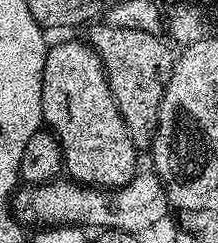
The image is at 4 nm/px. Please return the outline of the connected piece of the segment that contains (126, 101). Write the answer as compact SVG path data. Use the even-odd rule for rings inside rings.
M108 22L91 23L87 31L87 43L94 47L101 58L109 89L112 90L113 100L120 110L125 126L128 127L129 136L136 148L147 149L153 143L160 102L174 69L176 54L173 47L159 35L114 27Z

